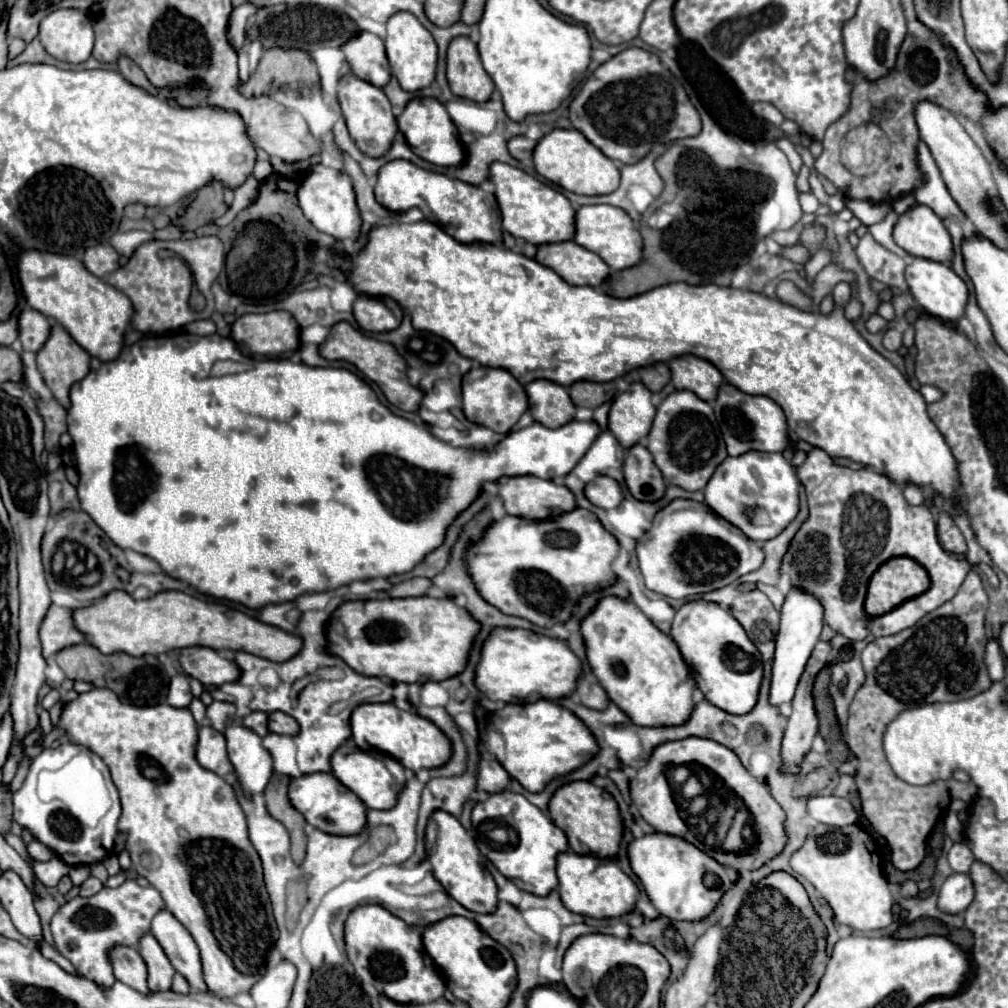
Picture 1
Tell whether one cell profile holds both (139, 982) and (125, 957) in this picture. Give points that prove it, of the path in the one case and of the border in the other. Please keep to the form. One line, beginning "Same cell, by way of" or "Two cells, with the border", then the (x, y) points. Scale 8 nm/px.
Same cell, by way of (129, 969)

